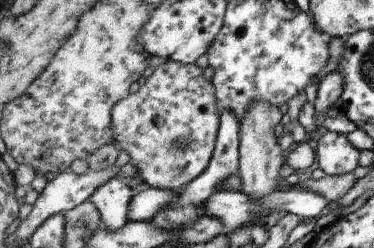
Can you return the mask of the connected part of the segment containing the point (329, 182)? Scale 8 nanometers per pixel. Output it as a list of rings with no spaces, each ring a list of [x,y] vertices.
[[[352,172],[335,176],[324,174],[318,179],[310,177],[303,182],[298,182],[291,186],[286,183],[284,178],[278,178],[277,189],[280,192],[308,190],[309,192],[322,196],[329,203],[330,201],[338,201],[354,185],[355,181],[356,179]]]

